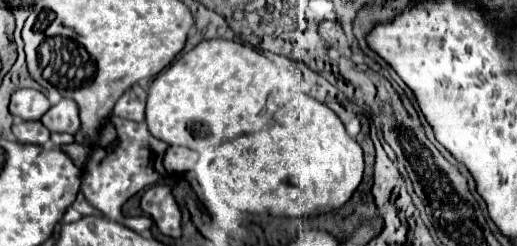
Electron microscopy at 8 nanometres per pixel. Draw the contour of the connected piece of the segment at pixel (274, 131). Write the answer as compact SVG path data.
M300 94L276 112L270 126L216 148L212 176L238 210L272 216L310 216L346 204L364 176L364 150L326 104Z

